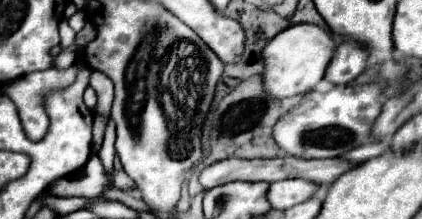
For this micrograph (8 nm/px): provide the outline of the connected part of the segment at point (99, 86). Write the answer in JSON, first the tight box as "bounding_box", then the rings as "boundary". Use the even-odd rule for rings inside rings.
{"bounding_box":[89,70,114,150],"boundary":[[[93,70],[90,74],[89,85],[94,88],[94,92],[98,96],[96,120],[94,120],[94,150],[100,150],[100,144],[104,138],[106,116],[110,114],[110,106],[114,99],[114,85],[110,78],[97,70]]]}

